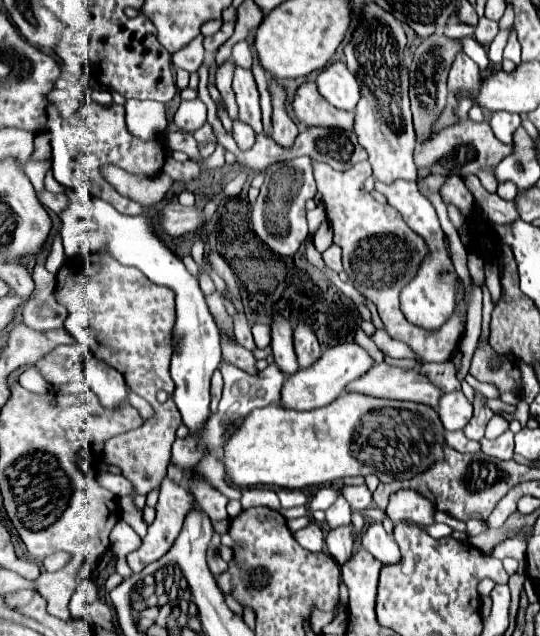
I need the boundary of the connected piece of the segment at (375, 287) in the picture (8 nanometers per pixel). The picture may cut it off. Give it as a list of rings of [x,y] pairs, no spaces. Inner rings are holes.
[[[367,160],[355,164],[347,172],[337,172],[331,166],[319,162],[313,164],[313,170],[317,180],[317,190],[323,194],[325,212],[335,232],[333,242],[343,250],[343,268],[353,286],[377,306],[377,312],[385,322],[385,328],[391,334],[391,338],[409,344],[423,358],[423,362],[449,360],[457,350],[461,334],[465,332],[467,304],[465,304],[463,282],[459,280],[459,298],[455,312],[439,330],[425,330],[421,326],[411,324],[399,308],[399,294],[417,274],[417,268],[429,254],[427,250],[429,246],[419,234],[411,232],[411,228],[403,224],[401,214],[393,206],[379,204],[369,192],[361,190],[365,178],[371,176],[371,164]]]

